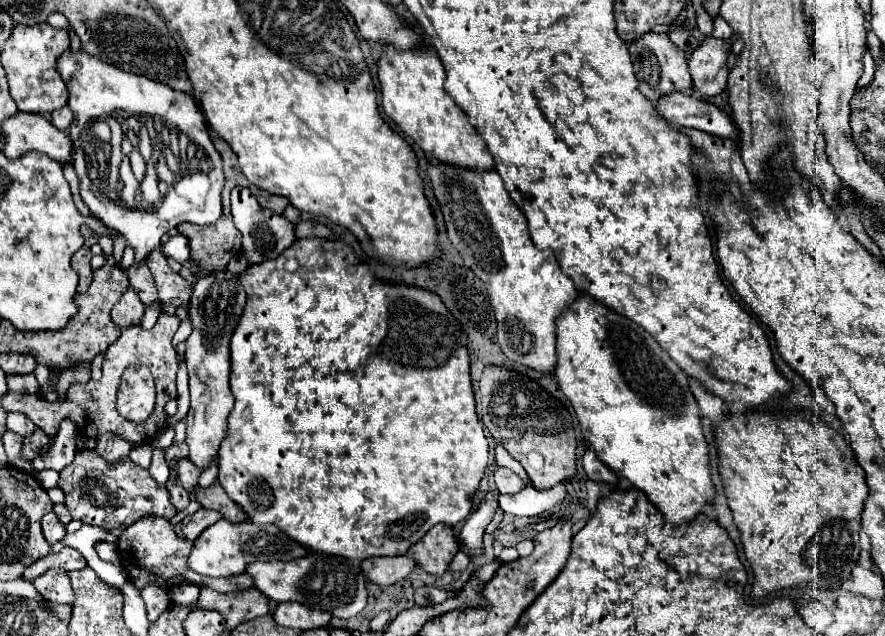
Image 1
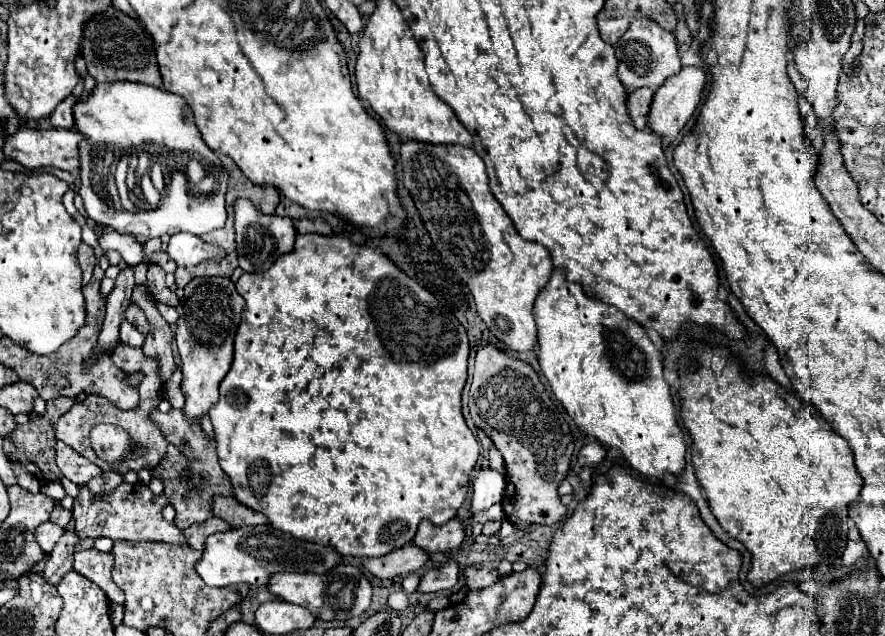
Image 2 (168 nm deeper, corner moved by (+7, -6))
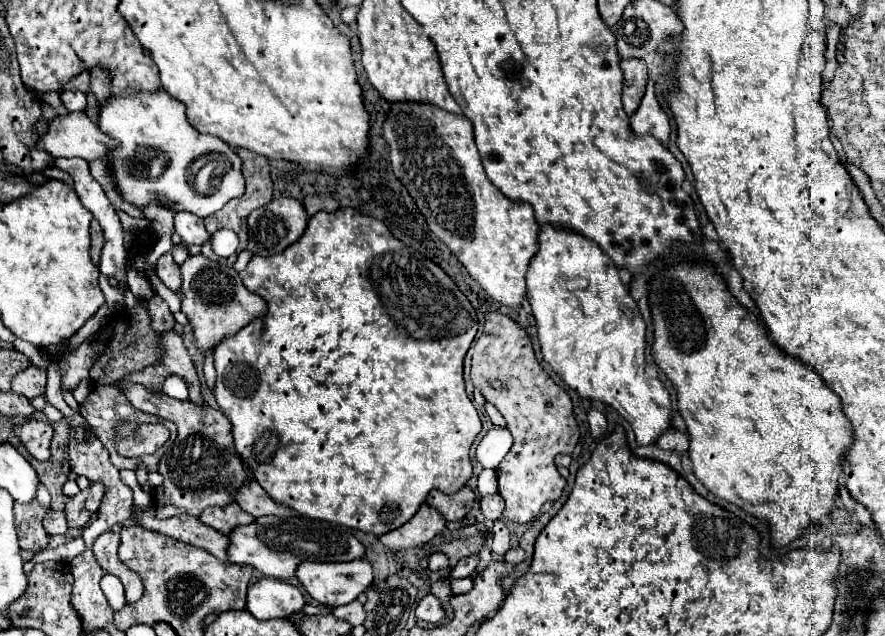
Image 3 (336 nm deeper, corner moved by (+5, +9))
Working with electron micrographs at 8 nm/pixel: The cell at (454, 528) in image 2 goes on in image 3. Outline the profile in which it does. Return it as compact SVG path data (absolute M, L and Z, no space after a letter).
M464 486L454 494L444 494L440 490L432 490L428 494L426 502L430 506L434 506L448 522L452 522L452 520L464 518L470 512L474 500L476 500L476 492L470 486Z

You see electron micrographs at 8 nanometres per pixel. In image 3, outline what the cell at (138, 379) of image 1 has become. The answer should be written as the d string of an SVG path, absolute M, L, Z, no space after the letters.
M138 384L126 388L124 396L134 408L156 414L164 420L172 420L178 426L176 442L164 452L160 460L158 472L162 474L164 482L152 492L158 518L170 518L178 514L200 516L208 506L234 504L234 496L248 482L248 476L234 448L230 420L220 410L212 406L196 406L190 400L174 400L164 394L150 396L150 392L138 388Z

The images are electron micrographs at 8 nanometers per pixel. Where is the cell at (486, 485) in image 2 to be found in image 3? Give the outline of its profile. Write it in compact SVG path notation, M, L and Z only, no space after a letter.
M492 426L480 440L476 448L476 458L484 468L494 470L502 462L502 458L510 452L510 446L512 446L510 430L502 426Z

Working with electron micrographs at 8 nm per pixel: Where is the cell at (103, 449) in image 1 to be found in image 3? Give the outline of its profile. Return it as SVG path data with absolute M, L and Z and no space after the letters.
M94 482L88 490L78 492L64 508L68 526L86 526L92 520L92 516L98 512L102 496L104 488L98 482Z

